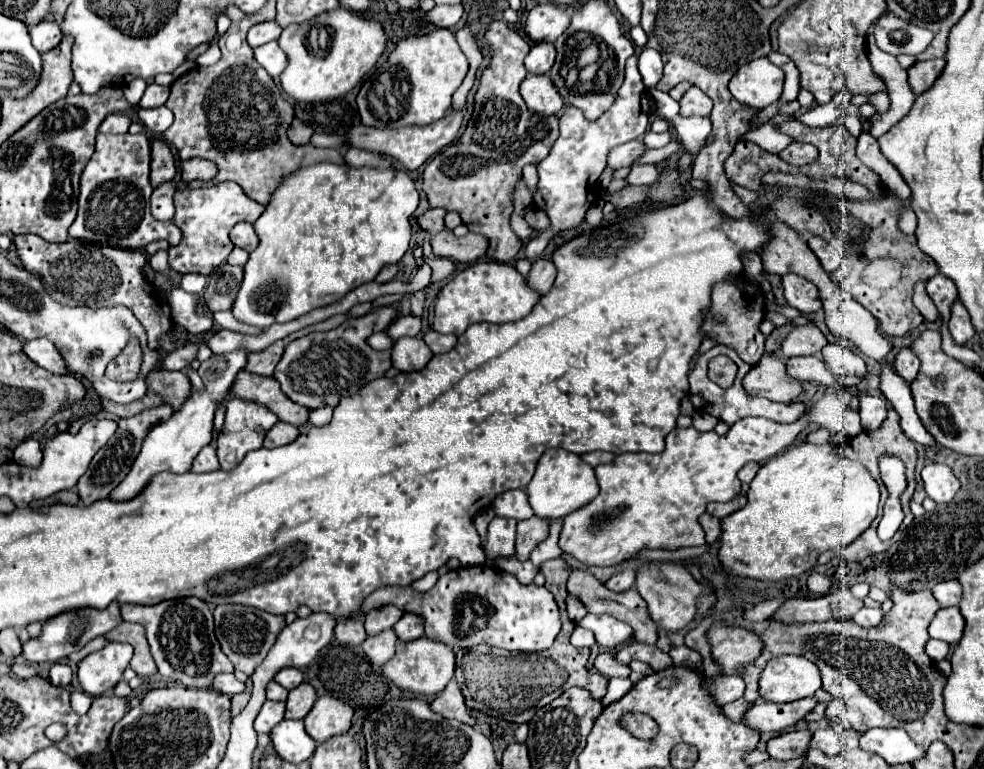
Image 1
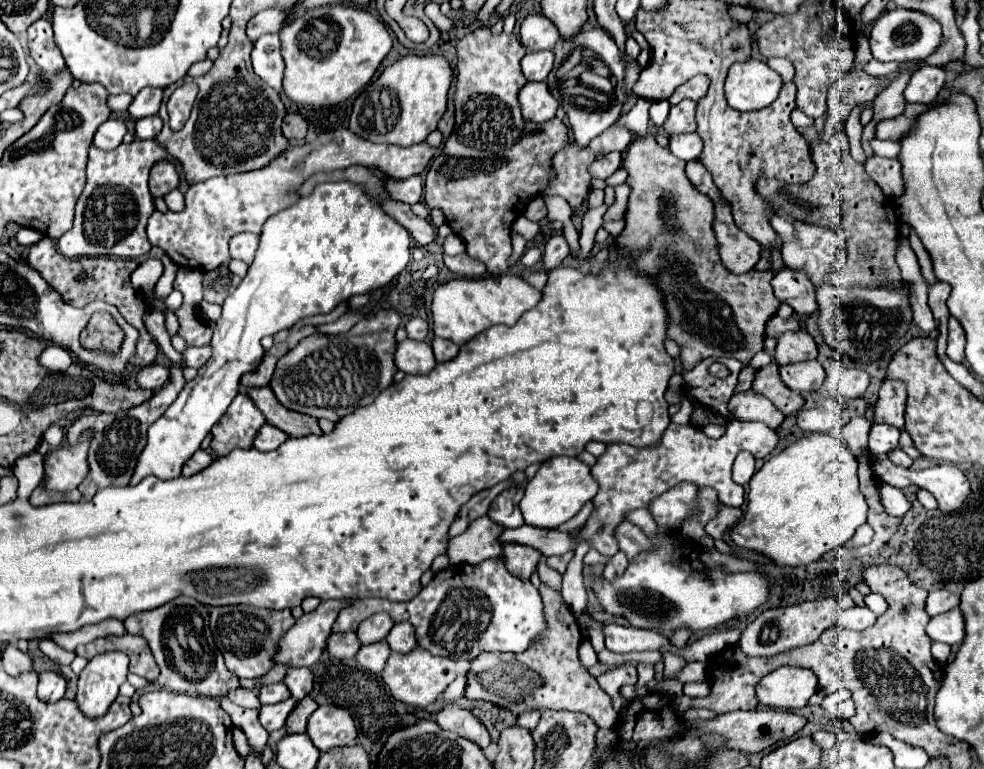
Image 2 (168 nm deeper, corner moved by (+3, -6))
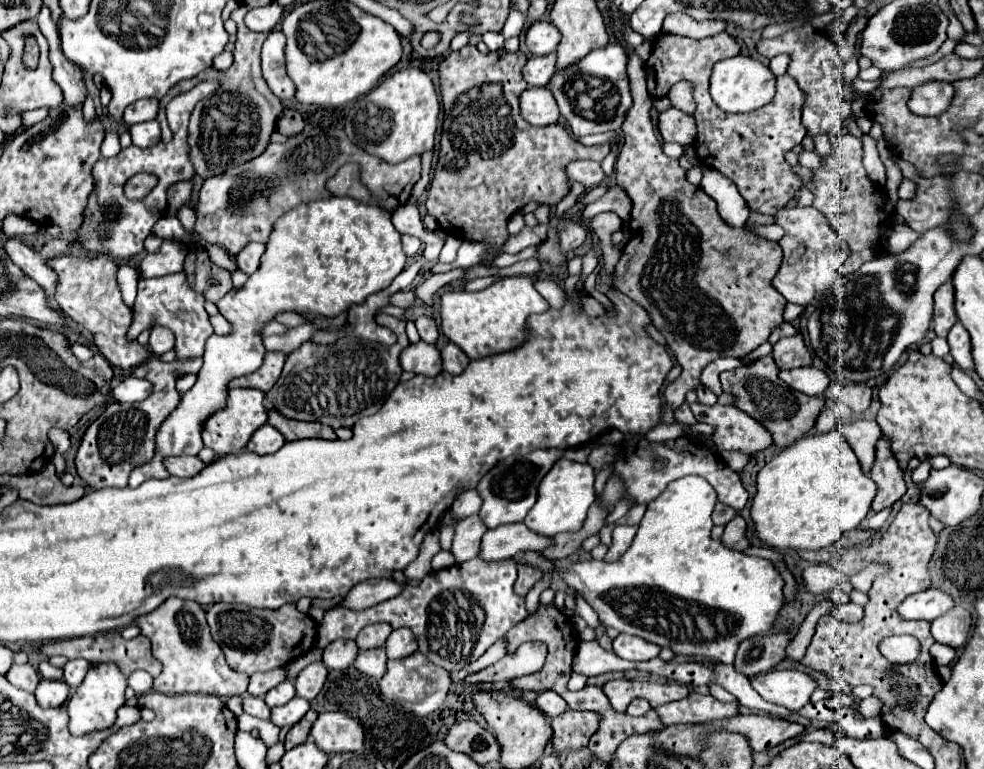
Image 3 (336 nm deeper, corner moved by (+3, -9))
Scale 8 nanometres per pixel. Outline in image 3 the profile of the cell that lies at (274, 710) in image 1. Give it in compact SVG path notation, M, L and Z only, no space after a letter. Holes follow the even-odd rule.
M294 697L292 701L288 701L286 705L274 707L272 709L272 723L276 723L278 727L292 727L296 725L306 713L310 711L310 701L302 699L302 697Z

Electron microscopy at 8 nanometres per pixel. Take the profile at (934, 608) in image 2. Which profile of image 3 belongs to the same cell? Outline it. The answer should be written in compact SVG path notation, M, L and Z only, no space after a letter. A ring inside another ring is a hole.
M926 589L922 593L910 595L900 607L898 613L904 619L924 619L924 621L934 621L936 617L944 615L946 611L950 611L954 607L954 601L948 593L940 591L940 589Z

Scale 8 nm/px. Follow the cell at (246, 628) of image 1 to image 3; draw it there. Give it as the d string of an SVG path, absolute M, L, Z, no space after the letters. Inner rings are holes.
M216 603L208 611L208 625L212 639L218 641L218 645L226 653L228 665L246 675L266 673L270 669L284 667L286 663L308 653L314 647L316 639L316 623L310 615L300 613L294 603L288 603L278 611Z

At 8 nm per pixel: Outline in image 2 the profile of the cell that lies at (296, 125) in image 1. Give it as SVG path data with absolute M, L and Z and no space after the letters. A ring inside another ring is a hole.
M288 114L284 118L282 132L288 140L304 140L306 138L306 120L300 114Z

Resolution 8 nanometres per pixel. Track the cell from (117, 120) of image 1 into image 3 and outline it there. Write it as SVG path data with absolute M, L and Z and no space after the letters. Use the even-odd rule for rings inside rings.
M106 133L104 143L102 143L102 155L104 155L104 157L116 157L118 153L120 153L118 133Z

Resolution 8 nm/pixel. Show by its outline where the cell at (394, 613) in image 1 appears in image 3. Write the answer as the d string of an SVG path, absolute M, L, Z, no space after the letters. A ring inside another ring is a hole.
M374 623L364 627L358 637L356 637L356 645L360 649L374 649L374 647L382 647L386 637L390 635L392 627L388 623Z

